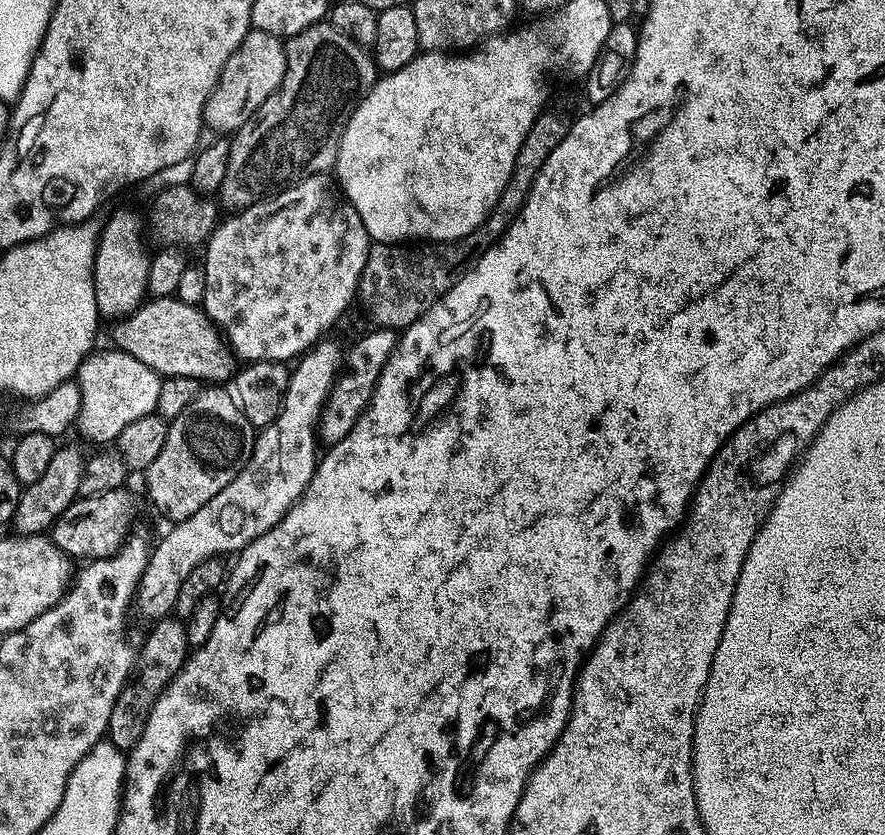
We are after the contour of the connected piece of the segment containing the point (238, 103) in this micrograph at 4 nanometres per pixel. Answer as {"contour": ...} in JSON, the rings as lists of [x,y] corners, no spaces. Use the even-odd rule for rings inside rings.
{"contour":[[[252,28],[242,42],[230,54],[226,66],[216,83],[216,89],[204,107],[204,123],[217,134],[232,134],[242,128],[262,106],[266,98],[274,94],[284,80],[287,70],[285,41],[270,32]]]}

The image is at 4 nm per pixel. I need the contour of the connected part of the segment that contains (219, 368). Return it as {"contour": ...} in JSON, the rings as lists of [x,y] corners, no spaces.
{"contour":[[[162,296],[159,298],[148,298],[141,303],[140,307],[133,309],[123,318],[117,319],[112,328],[112,340],[117,349],[150,366],[161,377],[171,378],[174,376],[193,376],[204,382],[228,382],[233,379],[238,368],[238,360],[231,347],[226,343],[221,329],[208,319],[207,312],[187,304],[181,298]]]}

